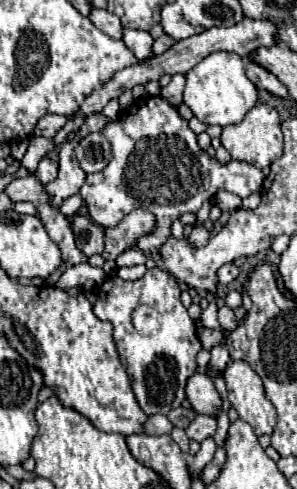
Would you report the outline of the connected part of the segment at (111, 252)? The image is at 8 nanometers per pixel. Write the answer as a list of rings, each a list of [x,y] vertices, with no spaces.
[[[136,209],[126,215],[116,227],[106,229],[106,249],[102,253],[104,259],[116,259],[124,249],[134,247],[136,239],[154,229],[154,215],[146,209]]]

